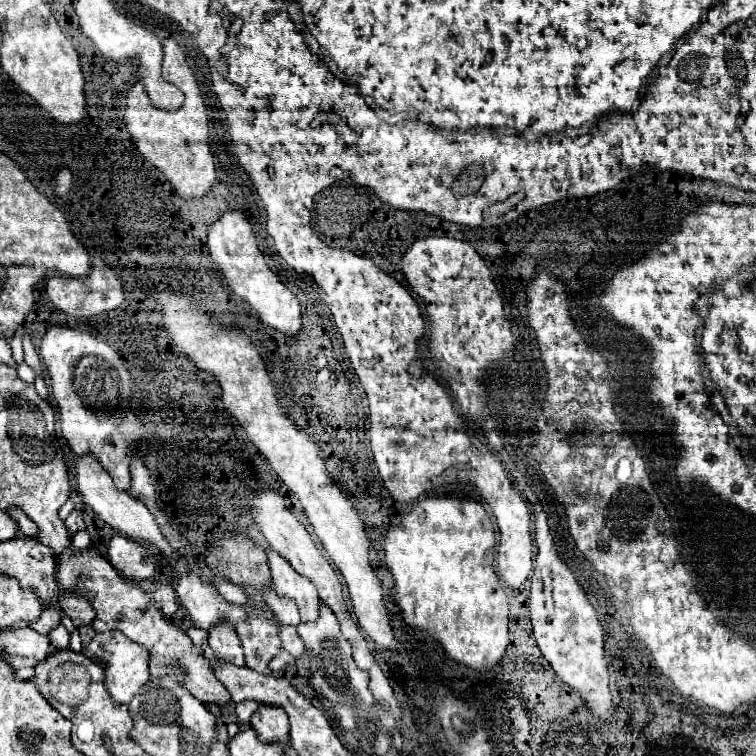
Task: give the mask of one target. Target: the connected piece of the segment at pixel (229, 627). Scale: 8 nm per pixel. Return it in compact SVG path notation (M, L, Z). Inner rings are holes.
M222 620L208 630L208 644L216 652L218 658L228 660L238 667L245 666L240 638L234 630L234 624L230 624L228 620Z

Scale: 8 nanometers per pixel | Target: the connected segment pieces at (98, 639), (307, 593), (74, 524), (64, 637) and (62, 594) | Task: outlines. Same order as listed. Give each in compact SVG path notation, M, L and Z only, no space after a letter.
M110 630L110 632L97 633L92 641L83 645L82 653L90 659L102 659L105 663L104 674L106 674L106 688L112 694L112 698L120 704L128 704L134 694L138 692L140 686L144 686L150 680L148 672L148 662L150 654L144 646L128 640L120 630Z
M268 548L268 566L270 566L270 574L272 574L272 584L276 588L276 592L280 596L288 596L292 598L298 608L300 608L300 616L302 620L316 620L318 616L318 592L314 588L314 584L300 576L290 562L280 556L276 550Z
M74 510L66 520L66 526L68 526L68 530L74 534L74 532L80 532L80 530L86 530L86 526L84 526L84 520L82 520L82 516L80 516L80 512L78 510Z
M58 624L56 628L52 628L52 630L50 630L50 640L52 640L54 644L60 644L60 648L68 648L70 632L68 632L62 624Z
M60 590L58 592L58 604L70 616L70 620L74 622L76 628L88 626L96 618L96 610L94 610L92 602L86 596L70 594L68 590Z

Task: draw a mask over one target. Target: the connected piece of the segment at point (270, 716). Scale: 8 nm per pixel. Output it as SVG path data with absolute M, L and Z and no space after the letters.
M260 704L250 718L250 726L258 732L262 742L288 742L288 716L284 708L272 704Z

